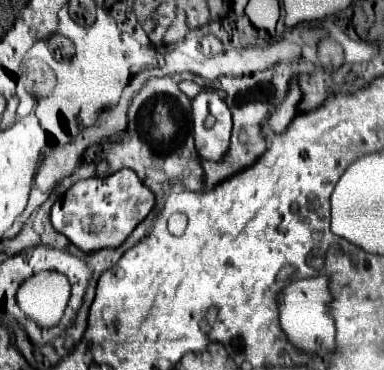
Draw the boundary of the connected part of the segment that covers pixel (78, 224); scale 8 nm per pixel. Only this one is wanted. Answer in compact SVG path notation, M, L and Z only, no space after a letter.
M120 170L106 178L88 178L76 182L64 198L56 200L52 206L52 226L56 232L64 234L80 250L102 250L120 246L130 232L142 222L154 206L152 192L140 182L134 170Z

